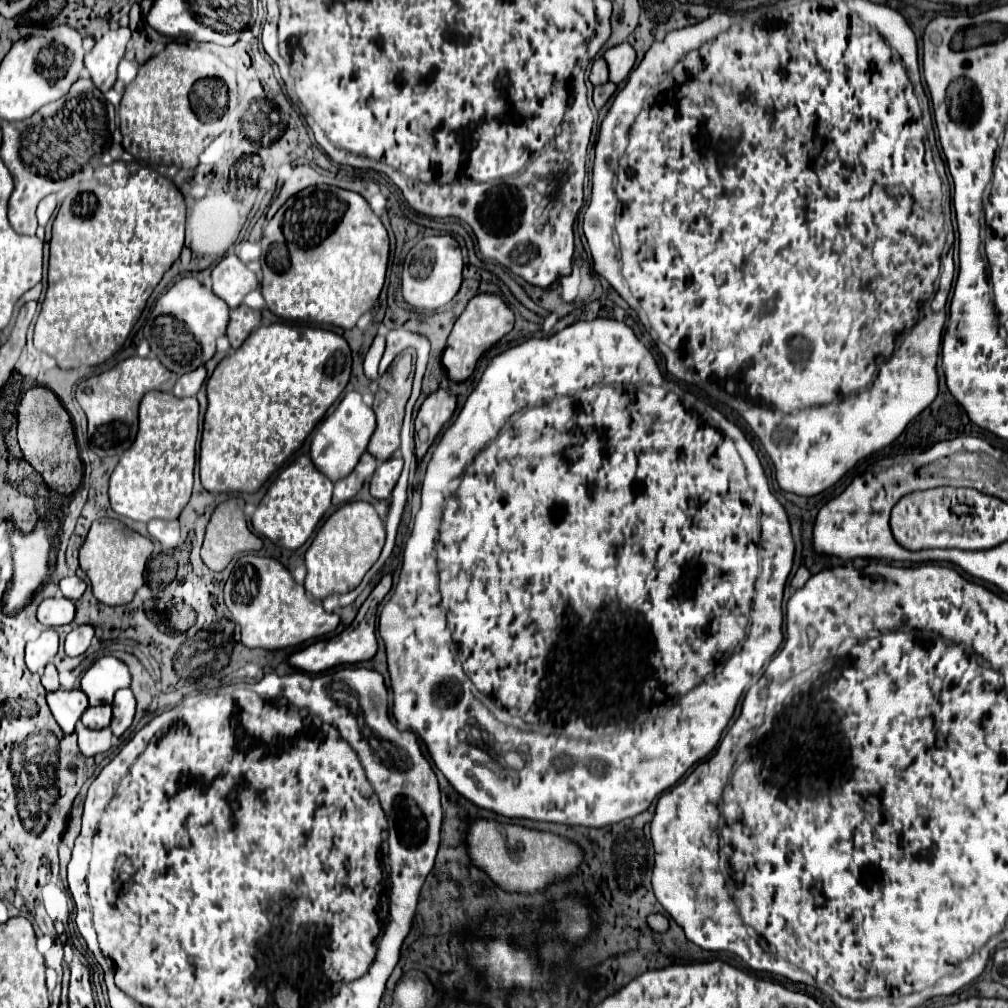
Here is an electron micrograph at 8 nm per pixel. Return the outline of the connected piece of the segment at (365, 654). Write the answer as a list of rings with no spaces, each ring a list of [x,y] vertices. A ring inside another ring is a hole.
[[[391,574],[383,576],[383,580],[373,588],[373,592],[369,594],[369,598],[365,600],[365,604],[361,606],[357,618],[353,620],[353,624],[349,628],[345,628],[341,634],[337,636],[331,636],[331,638],[325,638],[325,640],[319,640],[319,642],[313,642],[297,652],[293,652],[289,658],[287,658],[287,664],[297,668],[297,670],[305,670],[309,674],[319,674],[319,672],[325,672],[333,666],[341,666],[341,664],[357,664],[357,662],[365,662],[365,660],[371,660],[377,652],[377,638],[375,638],[375,616],[371,616],[369,620],[365,620],[365,612],[369,606],[377,606],[385,596],[387,592],[391,590]]]

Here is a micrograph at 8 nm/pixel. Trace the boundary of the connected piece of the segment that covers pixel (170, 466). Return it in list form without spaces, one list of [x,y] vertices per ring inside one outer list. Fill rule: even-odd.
[[[147,392],[139,405],[139,432],[111,474],[111,508],[135,522],[179,518],[193,488],[195,444],[199,433],[197,398],[177,398],[167,392]]]

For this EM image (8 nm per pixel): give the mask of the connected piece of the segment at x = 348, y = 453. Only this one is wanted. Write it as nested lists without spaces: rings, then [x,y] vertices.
[[[347,392],[343,400],[337,404],[337,408],[329,416],[325,416],[315,428],[311,440],[311,460],[325,476],[329,476],[331,482],[337,482],[355,468],[373,432],[375,432],[373,410],[363,404],[359,392]]]

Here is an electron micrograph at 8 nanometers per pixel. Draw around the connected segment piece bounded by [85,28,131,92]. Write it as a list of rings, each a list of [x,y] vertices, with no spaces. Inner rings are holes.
[[[129,28],[109,30],[85,54],[85,66],[91,72],[91,78],[101,92],[107,92],[113,88],[113,84],[117,80],[117,64],[121,62],[123,54],[125,54],[125,46],[127,46],[129,38],[131,38]]]

